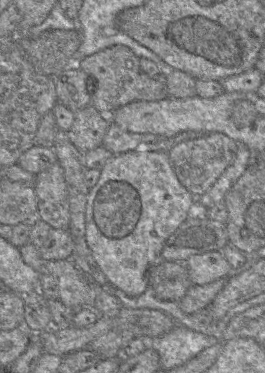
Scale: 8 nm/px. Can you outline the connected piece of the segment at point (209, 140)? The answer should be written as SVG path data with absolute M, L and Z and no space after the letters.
M208 133L177 144L168 152L168 155L179 182L198 198L208 192L232 164L237 150L238 143L229 136L222 133Z

